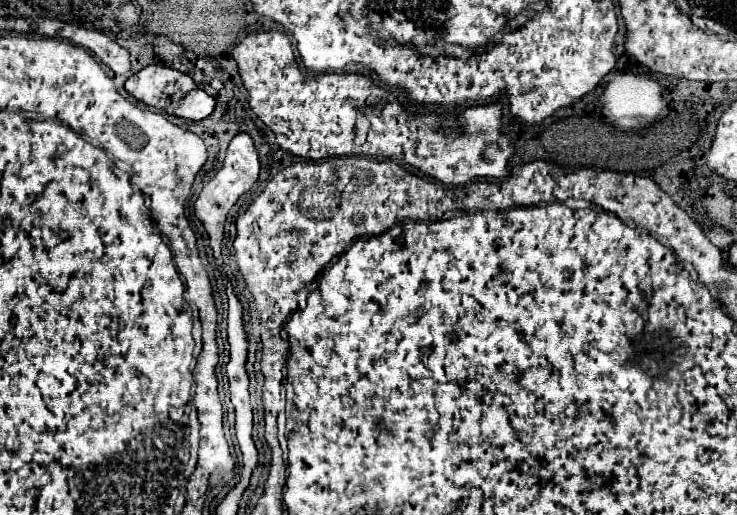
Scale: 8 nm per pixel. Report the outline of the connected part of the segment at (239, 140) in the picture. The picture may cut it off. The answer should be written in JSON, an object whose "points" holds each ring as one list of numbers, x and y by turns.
{"points":[[239,132,229,148,227,148,227,156,225,156,225,162,223,162,223,168,211,178,211,182,207,182,195,202,195,216,201,220,201,224,205,226,205,230,209,232,210,247,213,251,213,256,216,260,216,264,222,271,224,262,222,259,221,243,223,240,223,226,225,226,225,218,227,218,227,212,233,208,233,204,237,202,237,198,241,194,245,194,255,182,257,182,257,176,259,176,259,154,257,154,257,148,251,140,249,134,245,132]]}

